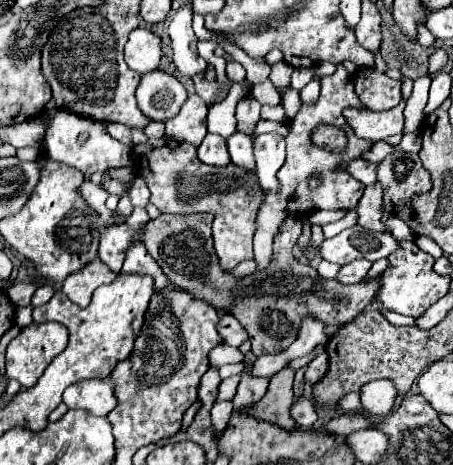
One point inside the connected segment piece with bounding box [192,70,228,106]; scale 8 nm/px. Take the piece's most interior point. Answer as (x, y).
(211, 93)

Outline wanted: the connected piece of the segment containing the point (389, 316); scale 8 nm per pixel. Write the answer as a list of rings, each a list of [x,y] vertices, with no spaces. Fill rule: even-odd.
[[[382,310],[382,314],[390,323],[397,326],[413,326],[416,321],[415,318],[400,315],[388,310]]]

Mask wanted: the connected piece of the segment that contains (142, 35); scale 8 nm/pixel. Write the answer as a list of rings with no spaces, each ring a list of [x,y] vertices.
[[[148,28],[132,30],[124,46],[124,58],[126,58],[126,64],[140,74],[156,70],[162,58],[160,38]]]

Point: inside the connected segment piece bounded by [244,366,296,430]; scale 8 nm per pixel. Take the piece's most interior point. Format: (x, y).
(275, 407)

